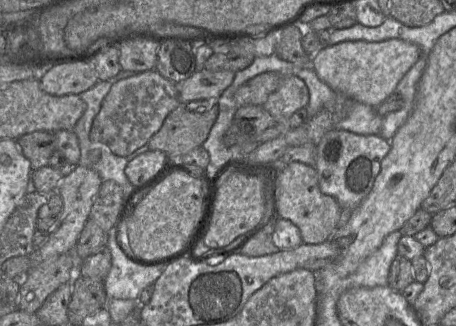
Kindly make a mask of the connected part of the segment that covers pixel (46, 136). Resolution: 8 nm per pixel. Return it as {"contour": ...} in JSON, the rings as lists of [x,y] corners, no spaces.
{"contour":[[[34,131],[16,141],[22,154],[30,161],[32,171],[47,166],[56,150],[55,135],[49,131]]]}

